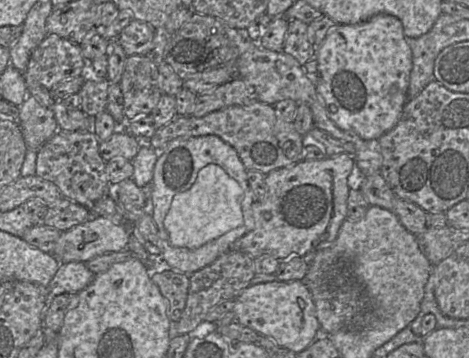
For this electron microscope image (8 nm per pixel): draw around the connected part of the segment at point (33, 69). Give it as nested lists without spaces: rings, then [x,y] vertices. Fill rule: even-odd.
[[[48,34],[30,56],[27,70],[24,73],[26,86],[27,84],[40,84],[50,90],[59,82],[83,75],[86,60],[78,44],[57,34]]]

